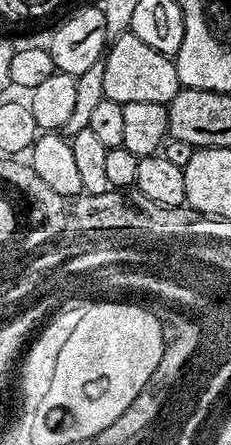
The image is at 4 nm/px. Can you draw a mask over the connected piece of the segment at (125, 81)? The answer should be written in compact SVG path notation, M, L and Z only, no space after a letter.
M132 33L111 39L103 57L105 62L104 97L121 106L135 103L167 104L181 90L175 61L162 52L154 52L150 44L142 44Z

